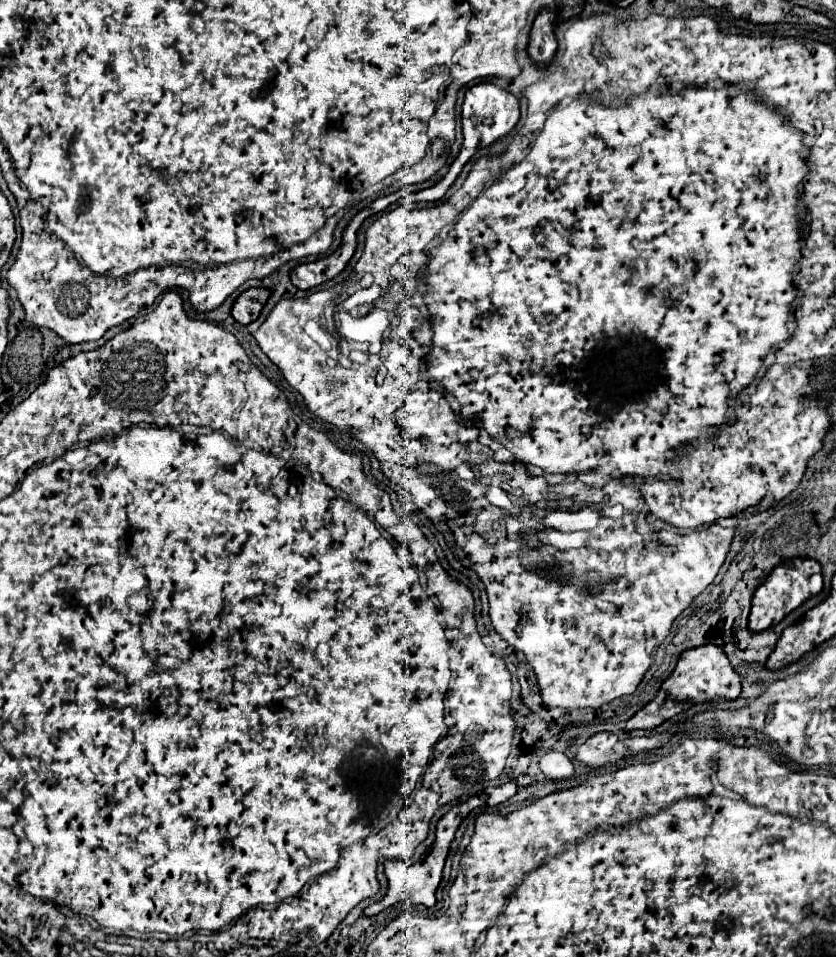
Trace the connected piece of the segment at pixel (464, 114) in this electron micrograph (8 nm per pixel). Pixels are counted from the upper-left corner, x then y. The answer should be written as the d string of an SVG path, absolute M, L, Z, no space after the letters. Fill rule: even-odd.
M475 84L473 88L469 88L465 92L465 102L463 102L463 108L461 108L461 124L463 124L463 146L461 146L461 152L459 156L455 158L455 162L451 164L449 172L431 188L425 188L425 190L419 190L415 194L409 196L409 200L413 202L435 202L435 200L441 200L445 196L445 192L449 190L449 186L455 182L455 178L461 174L463 166L481 150L481 148L487 148L491 144L495 144L499 138L507 136L515 124L519 120L519 100L503 90L503 88L497 88L495 84ZM491 118L491 124L485 124L483 120Z

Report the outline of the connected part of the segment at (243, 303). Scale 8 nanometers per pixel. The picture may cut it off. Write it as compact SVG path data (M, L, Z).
M249 288L249 290L245 290L245 292L235 300L233 310L231 310L231 316L233 316L239 324L243 324L243 326L251 324L253 320L257 320L257 316L259 316L261 308L265 306L269 294L271 294L271 292L269 292L267 288Z

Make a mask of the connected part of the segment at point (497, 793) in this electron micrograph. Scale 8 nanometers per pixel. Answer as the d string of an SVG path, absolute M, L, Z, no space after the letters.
M515 780L497 787L490 787L485 790L487 795L487 804L489 806L497 806L513 797L517 790L518 786Z

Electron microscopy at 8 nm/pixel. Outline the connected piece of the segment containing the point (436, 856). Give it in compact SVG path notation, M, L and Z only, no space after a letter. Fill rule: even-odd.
M467 802L467 804L461 804L461 806L453 806L453 808L437 822L437 830L435 830L437 838L435 838L435 842L433 842L433 846L431 846L431 852L427 854L427 858L424 860L413 862L413 864L411 864L411 862L403 862L403 860L385 861L384 873L388 880L389 887L387 894L385 894L383 900L379 900L379 902L367 906L367 908L365 908L365 916L375 916L375 914L379 914L381 910L385 910L385 908L389 908L389 906L393 906L393 904L397 904L397 902L401 902L401 900L409 900L411 904L421 904L421 906L427 906L427 908L435 906L435 902L437 902L437 900L435 900L435 890L437 890L437 886L439 886L439 882L441 882L441 872L443 872L445 856L447 856L447 852L449 852L449 844L451 844L451 840L453 840L453 836L455 836L457 826L461 824L461 820L463 820L469 812L471 812L469 802Z

